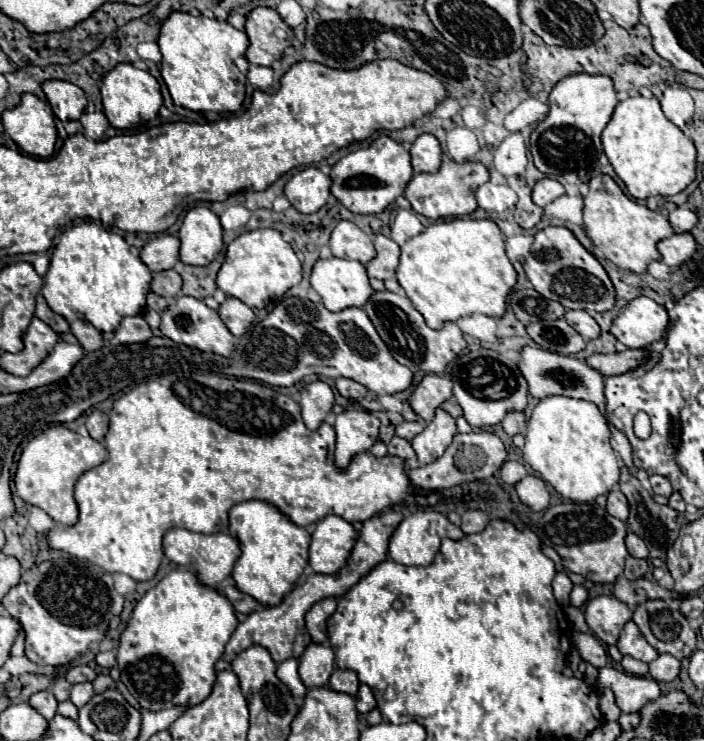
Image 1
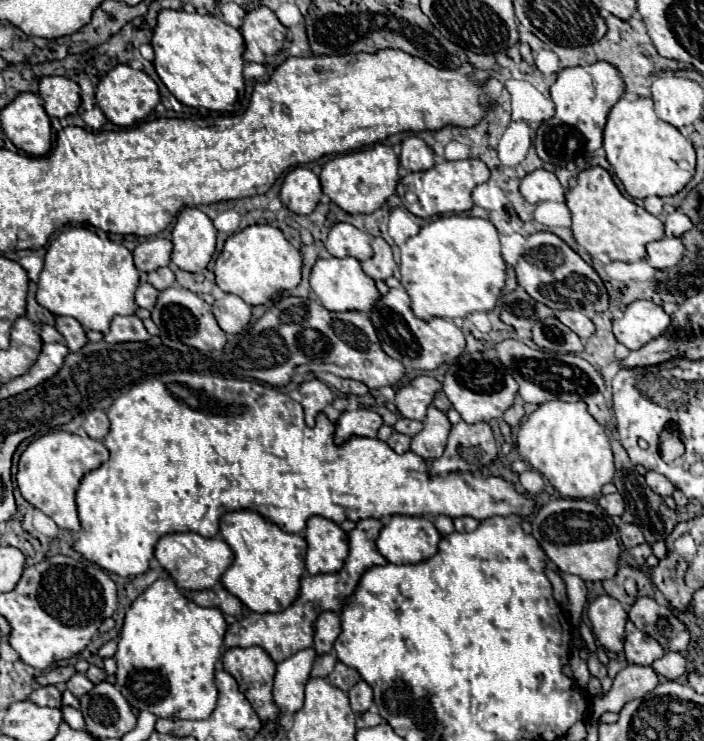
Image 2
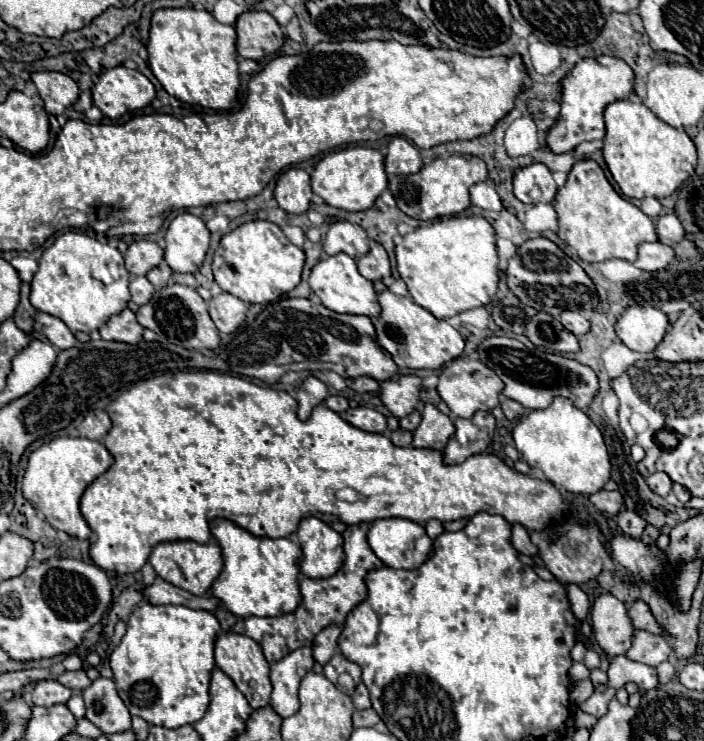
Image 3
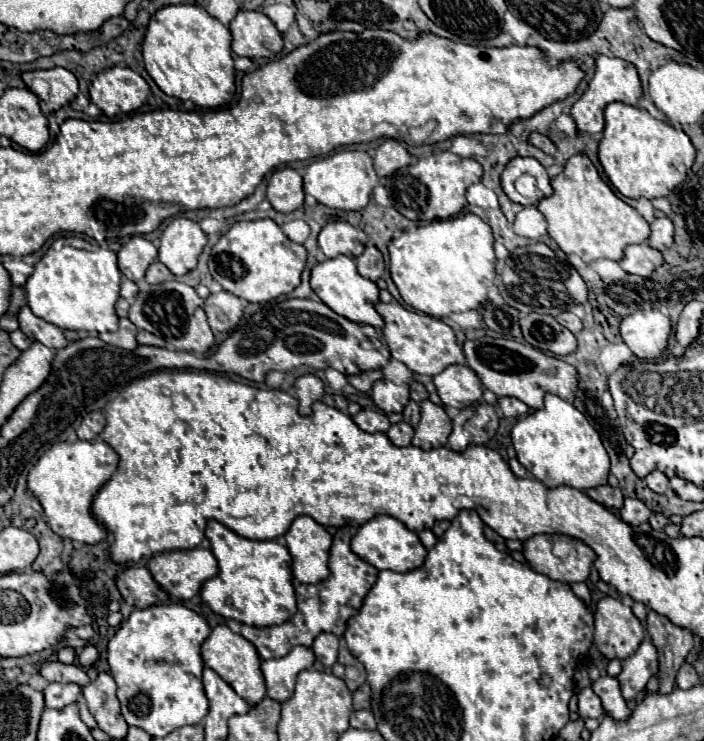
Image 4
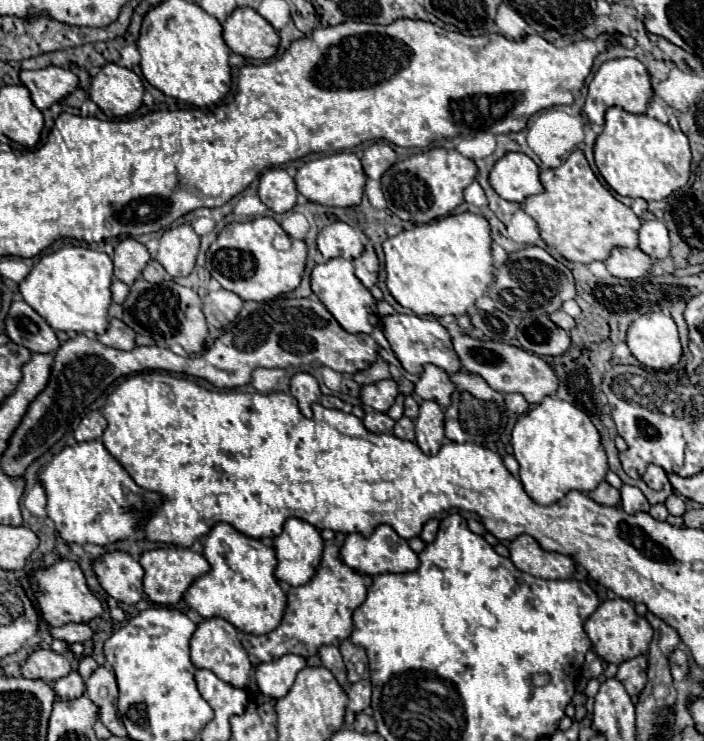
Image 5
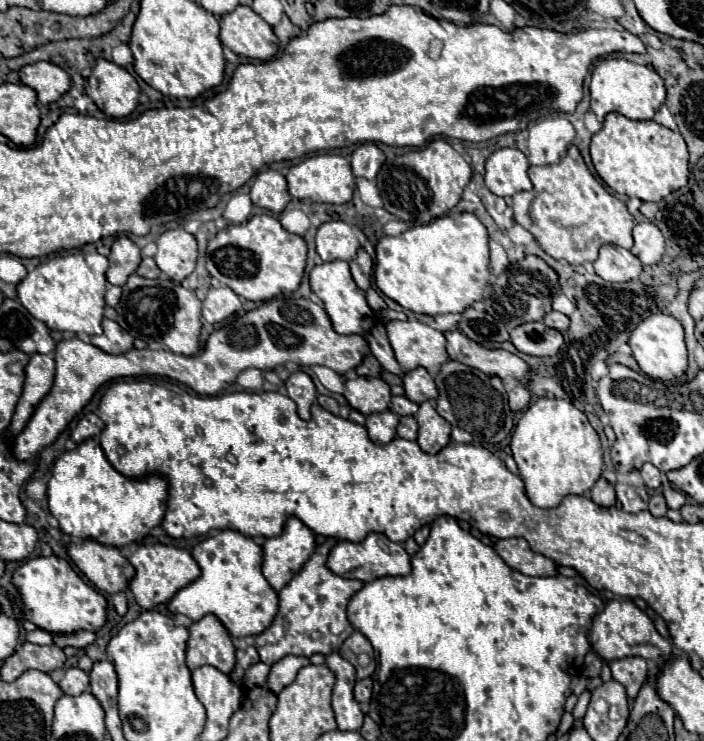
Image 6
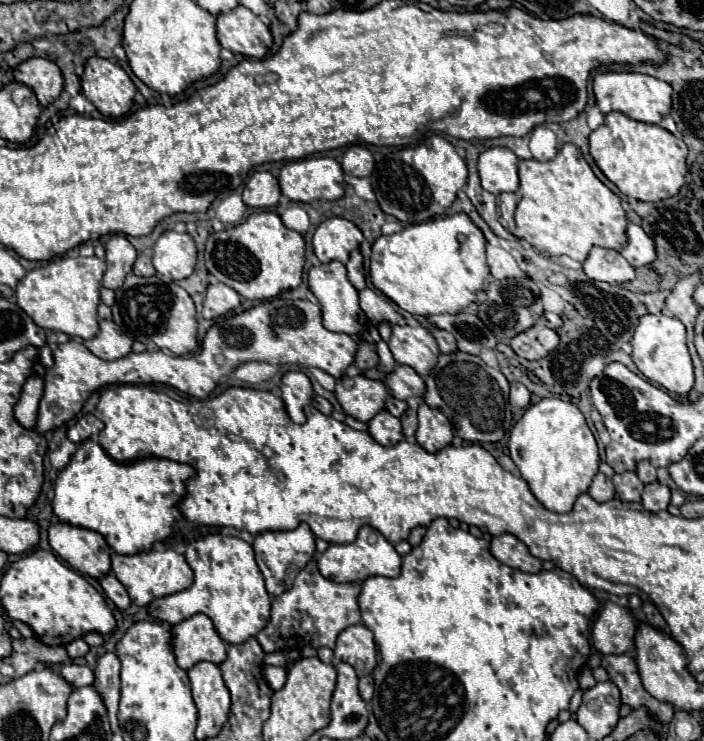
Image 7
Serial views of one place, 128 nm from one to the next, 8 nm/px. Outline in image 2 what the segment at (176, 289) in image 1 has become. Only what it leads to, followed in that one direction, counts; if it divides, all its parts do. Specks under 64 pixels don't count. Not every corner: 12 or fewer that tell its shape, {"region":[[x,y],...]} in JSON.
{"region":[[158,268],[148,274],[148,282],[156,290],[174,286],[170,268]]}

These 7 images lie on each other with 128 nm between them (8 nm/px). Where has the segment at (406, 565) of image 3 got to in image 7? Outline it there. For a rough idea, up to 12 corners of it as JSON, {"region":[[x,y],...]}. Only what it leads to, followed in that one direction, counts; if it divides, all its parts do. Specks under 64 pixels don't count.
{"region":[[372,526],[316,558],[328,580],[398,576],[402,558]]}

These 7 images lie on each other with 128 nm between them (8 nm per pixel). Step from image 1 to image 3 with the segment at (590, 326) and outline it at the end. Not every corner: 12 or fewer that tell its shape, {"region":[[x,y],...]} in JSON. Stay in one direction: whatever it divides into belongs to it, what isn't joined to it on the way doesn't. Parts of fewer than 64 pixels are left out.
{"region":[[564,310],[560,322],[576,336],[590,330],[578,312]]}

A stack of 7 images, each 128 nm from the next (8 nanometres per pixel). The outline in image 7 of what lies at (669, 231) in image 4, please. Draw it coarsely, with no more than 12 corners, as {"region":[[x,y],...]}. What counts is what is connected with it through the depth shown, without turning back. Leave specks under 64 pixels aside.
{"region":[[628,224],[628,244],[620,254],[632,268],[652,264],[654,240]]}

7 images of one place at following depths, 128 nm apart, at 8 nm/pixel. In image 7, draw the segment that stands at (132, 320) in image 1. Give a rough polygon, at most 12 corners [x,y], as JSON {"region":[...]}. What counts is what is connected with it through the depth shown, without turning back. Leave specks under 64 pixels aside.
{"region":[[98,320],[100,332],[84,346],[102,360],[118,360],[132,350],[122,328]]}

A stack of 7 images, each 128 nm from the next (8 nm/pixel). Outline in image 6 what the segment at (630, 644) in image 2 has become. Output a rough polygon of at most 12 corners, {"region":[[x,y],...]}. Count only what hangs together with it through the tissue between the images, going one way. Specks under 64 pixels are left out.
{"region":[[638,656],[612,660],[612,678],[630,700],[648,680],[648,662]]}

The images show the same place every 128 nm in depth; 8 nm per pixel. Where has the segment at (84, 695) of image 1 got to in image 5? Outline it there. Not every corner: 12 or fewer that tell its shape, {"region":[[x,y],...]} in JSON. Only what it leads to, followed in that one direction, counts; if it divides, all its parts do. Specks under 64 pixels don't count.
{"region":[[34,650],[20,666],[24,678],[54,682],[70,662],[54,650]]}

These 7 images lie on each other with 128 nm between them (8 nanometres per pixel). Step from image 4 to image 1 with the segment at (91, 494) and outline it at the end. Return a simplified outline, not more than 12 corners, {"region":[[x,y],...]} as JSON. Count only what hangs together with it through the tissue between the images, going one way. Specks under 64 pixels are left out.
{"region":[[52,426],[22,450],[24,502],[78,522],[74,484],[108,458],[90,436]]}

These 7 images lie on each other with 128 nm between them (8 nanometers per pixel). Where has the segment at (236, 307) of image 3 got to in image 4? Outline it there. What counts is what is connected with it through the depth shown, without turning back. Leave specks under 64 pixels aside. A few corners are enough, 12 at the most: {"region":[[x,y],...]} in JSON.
{"region":[[222,290],[204,300],[214,332],[230,332],[244,302]]}

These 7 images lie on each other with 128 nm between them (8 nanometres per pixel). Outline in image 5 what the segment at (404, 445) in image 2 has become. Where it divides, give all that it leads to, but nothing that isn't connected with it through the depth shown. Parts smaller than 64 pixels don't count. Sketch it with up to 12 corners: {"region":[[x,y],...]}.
{"region":[[408,416],[396,422],[394,434],[414,442],[414,422]]}

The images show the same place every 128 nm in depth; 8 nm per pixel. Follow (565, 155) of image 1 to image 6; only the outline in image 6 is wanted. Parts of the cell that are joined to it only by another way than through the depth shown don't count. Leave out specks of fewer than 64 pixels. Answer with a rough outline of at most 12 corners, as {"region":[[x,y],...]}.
{"region":[[604,58],[592,72],[590,110],[652,120],[666,102],[648,66]]}

